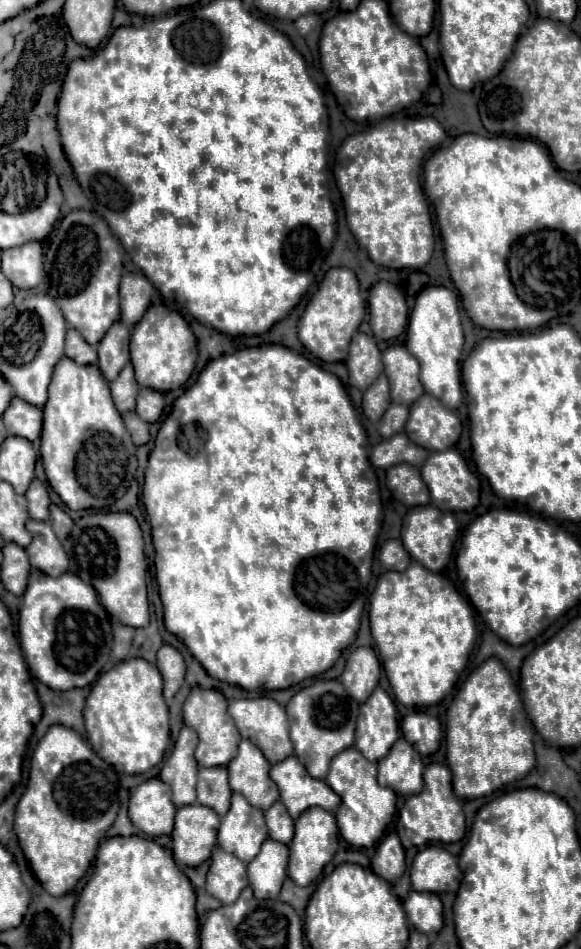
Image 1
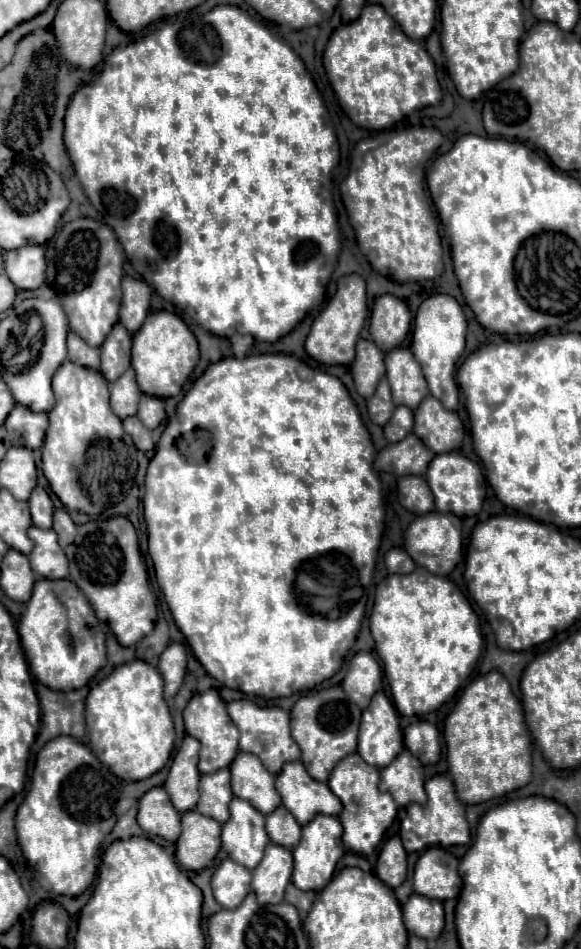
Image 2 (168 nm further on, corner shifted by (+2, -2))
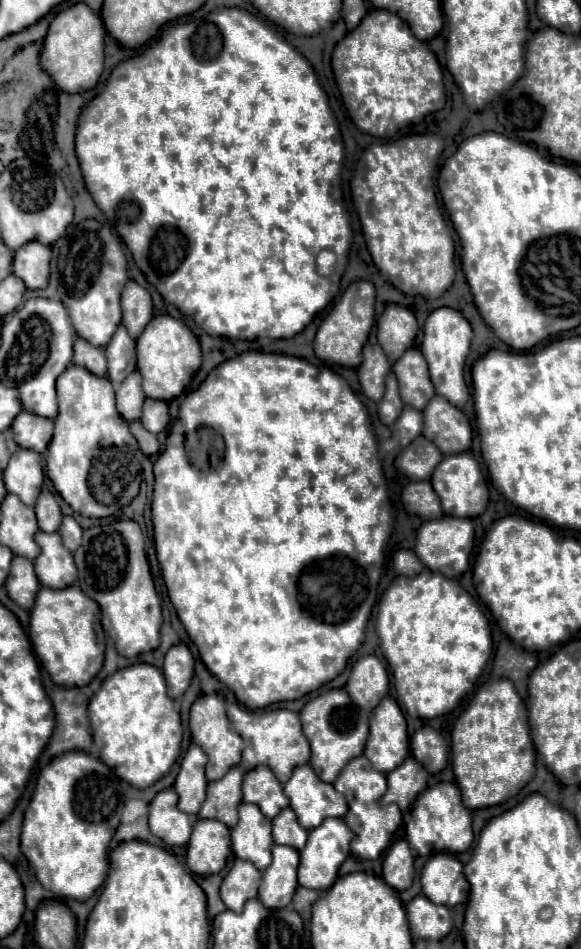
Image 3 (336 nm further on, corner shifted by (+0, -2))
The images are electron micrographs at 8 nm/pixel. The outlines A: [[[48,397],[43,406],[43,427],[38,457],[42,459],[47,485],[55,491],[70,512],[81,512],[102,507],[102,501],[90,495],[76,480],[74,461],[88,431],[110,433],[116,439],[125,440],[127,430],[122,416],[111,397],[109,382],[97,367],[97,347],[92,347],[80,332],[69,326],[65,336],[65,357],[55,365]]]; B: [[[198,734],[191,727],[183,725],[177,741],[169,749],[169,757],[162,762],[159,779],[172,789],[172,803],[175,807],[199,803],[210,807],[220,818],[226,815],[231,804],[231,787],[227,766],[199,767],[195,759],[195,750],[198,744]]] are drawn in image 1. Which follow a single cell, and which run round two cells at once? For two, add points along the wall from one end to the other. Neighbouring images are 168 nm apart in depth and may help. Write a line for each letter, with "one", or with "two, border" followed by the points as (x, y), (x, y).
A: two, border (65, 356), (79, 364), (96, 364)
B: two, border (199, 767), (195, 786), (197, 801)

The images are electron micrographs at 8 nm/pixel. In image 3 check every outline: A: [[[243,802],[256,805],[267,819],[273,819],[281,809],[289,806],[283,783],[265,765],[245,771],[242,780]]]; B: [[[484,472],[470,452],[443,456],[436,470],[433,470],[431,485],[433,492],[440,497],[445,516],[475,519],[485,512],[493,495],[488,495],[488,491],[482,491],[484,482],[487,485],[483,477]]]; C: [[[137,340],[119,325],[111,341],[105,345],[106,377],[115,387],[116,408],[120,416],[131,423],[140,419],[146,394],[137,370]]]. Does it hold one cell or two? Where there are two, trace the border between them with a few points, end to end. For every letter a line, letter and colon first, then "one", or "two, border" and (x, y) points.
A: one
B: one
C: two, border (136, 370), (132, 370), (115, 387)

